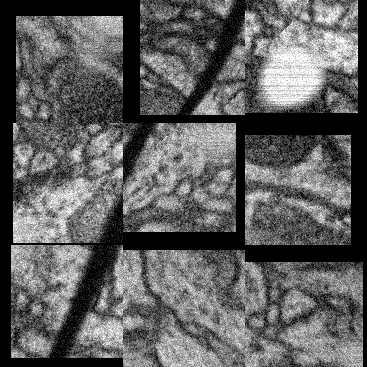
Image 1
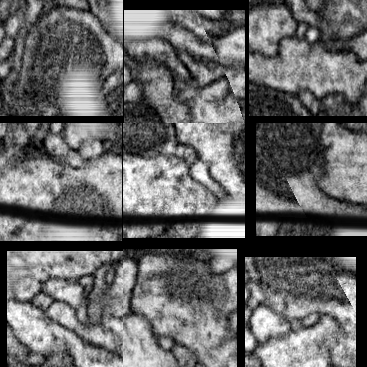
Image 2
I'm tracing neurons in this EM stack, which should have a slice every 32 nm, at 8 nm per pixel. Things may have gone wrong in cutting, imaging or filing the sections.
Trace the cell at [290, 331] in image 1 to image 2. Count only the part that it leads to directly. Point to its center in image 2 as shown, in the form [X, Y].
[300, 359]

